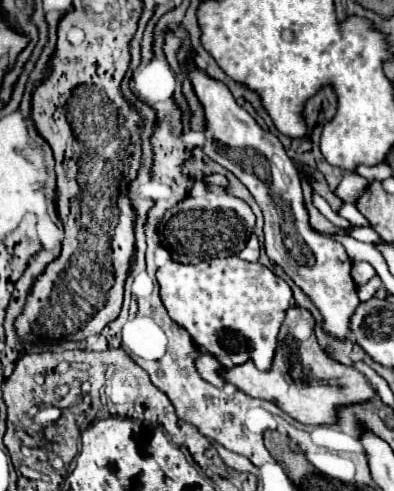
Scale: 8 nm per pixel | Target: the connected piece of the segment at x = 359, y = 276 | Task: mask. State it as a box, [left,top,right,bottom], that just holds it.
[352,262,378,286]

